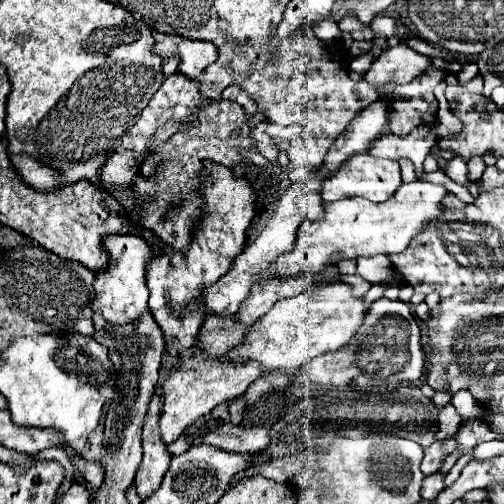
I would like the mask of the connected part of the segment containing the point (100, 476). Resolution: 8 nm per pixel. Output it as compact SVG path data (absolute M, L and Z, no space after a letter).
M74 456L74 464L78 466L78 470L82 472L82 476L94 486L94 488L100 488L102 482L104 482L104 468L96 462L88 462L88 460L82 460L80 456Z

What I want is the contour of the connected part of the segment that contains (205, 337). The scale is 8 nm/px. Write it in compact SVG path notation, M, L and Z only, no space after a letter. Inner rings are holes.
M208 314L204 326L200 328L200 348L212 356L224 356L228 350L240 346L250 330L252 326L242 324L236 314Z

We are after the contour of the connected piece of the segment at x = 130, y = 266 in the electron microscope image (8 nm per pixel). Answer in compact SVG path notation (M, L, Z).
M128 234L124 238L108 238L108 252L112 252L112 266L108 266L108 274L96 274L92 312L100 312L102 318L112 326L136 324L144 312L150 312L146 264L152 256L152 250L148 250L148 244L142 238Z

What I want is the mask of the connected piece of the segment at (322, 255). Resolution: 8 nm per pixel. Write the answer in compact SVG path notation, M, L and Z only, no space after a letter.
M416 180L412 184L402 184L396 190L396 194L382 204L370 202L360 196L344 198L340 202L328 202L322 220L300 224L294 250L278 258L272 274L298 276L302 272L318 272L324 264L330 262L332 254L338 254L340 258L398 254L410 244L410 240L416 234L424 232L434 218L440 218L444 214L442 200L446 196L448 196L446 186Z

